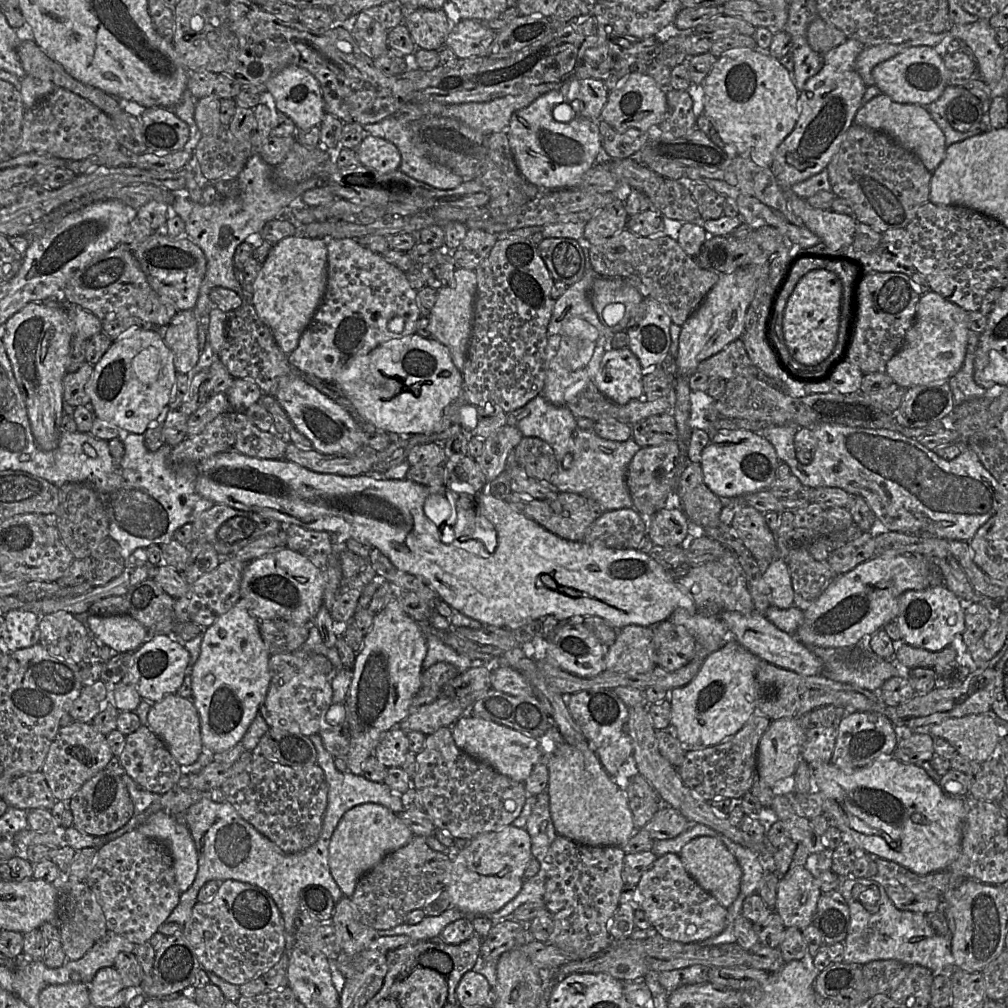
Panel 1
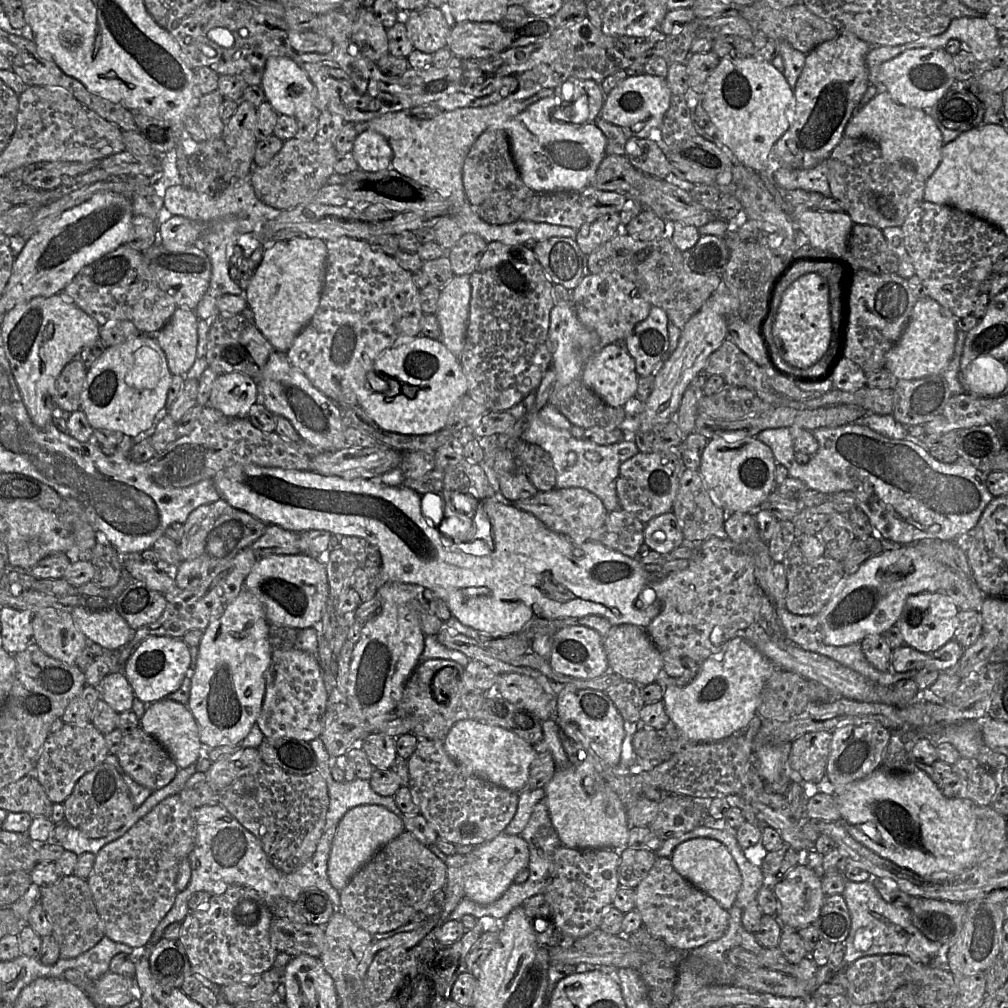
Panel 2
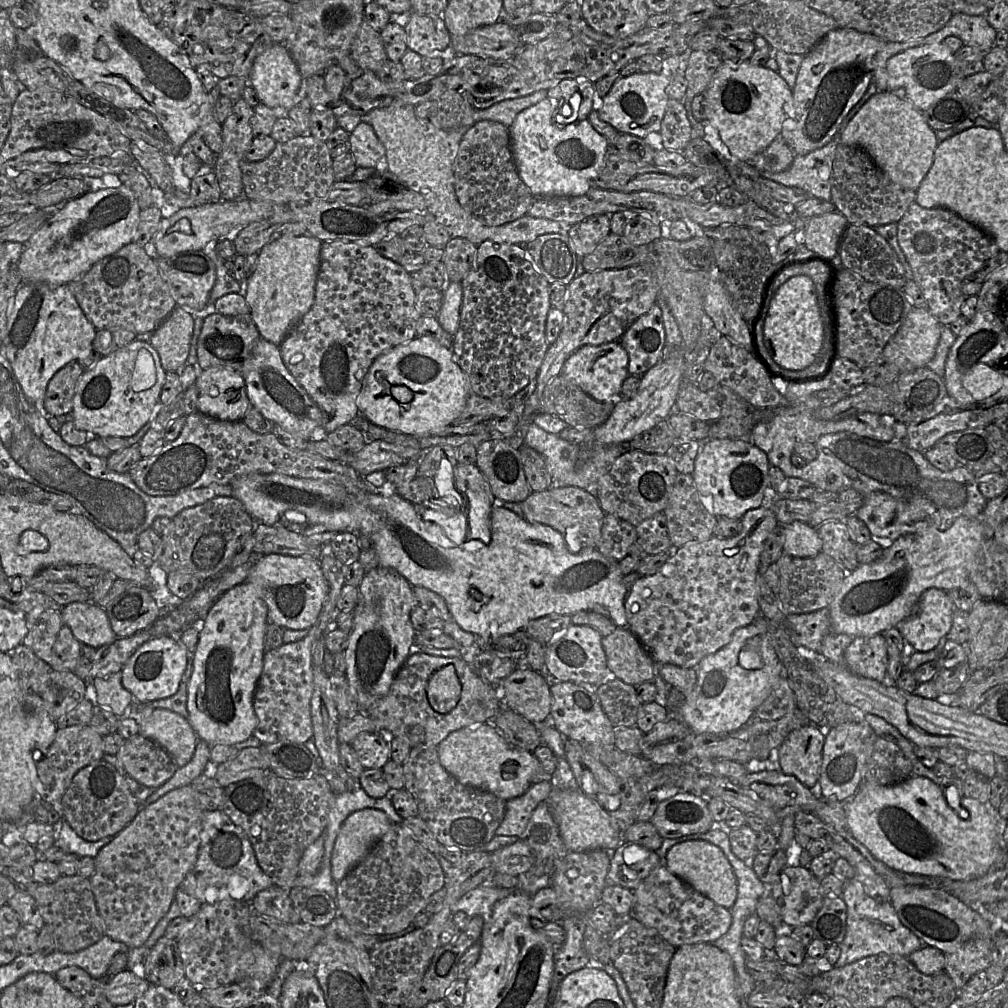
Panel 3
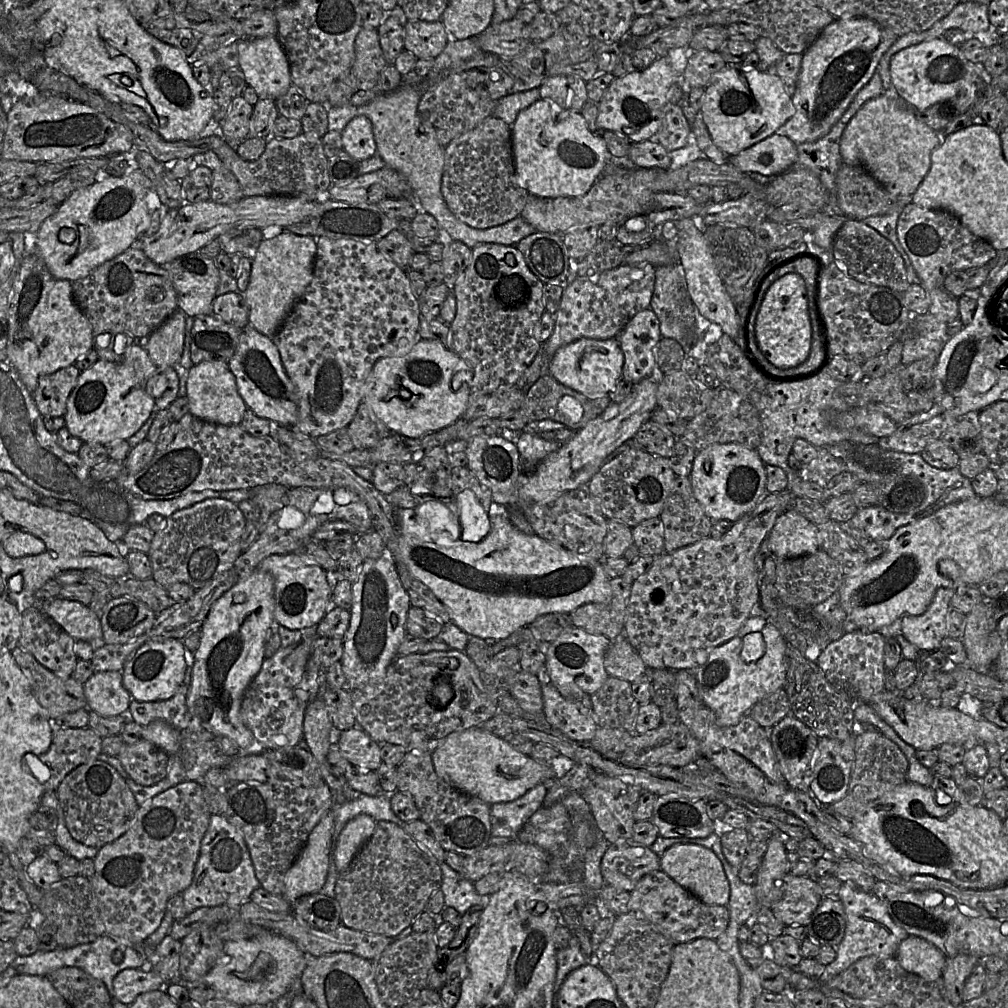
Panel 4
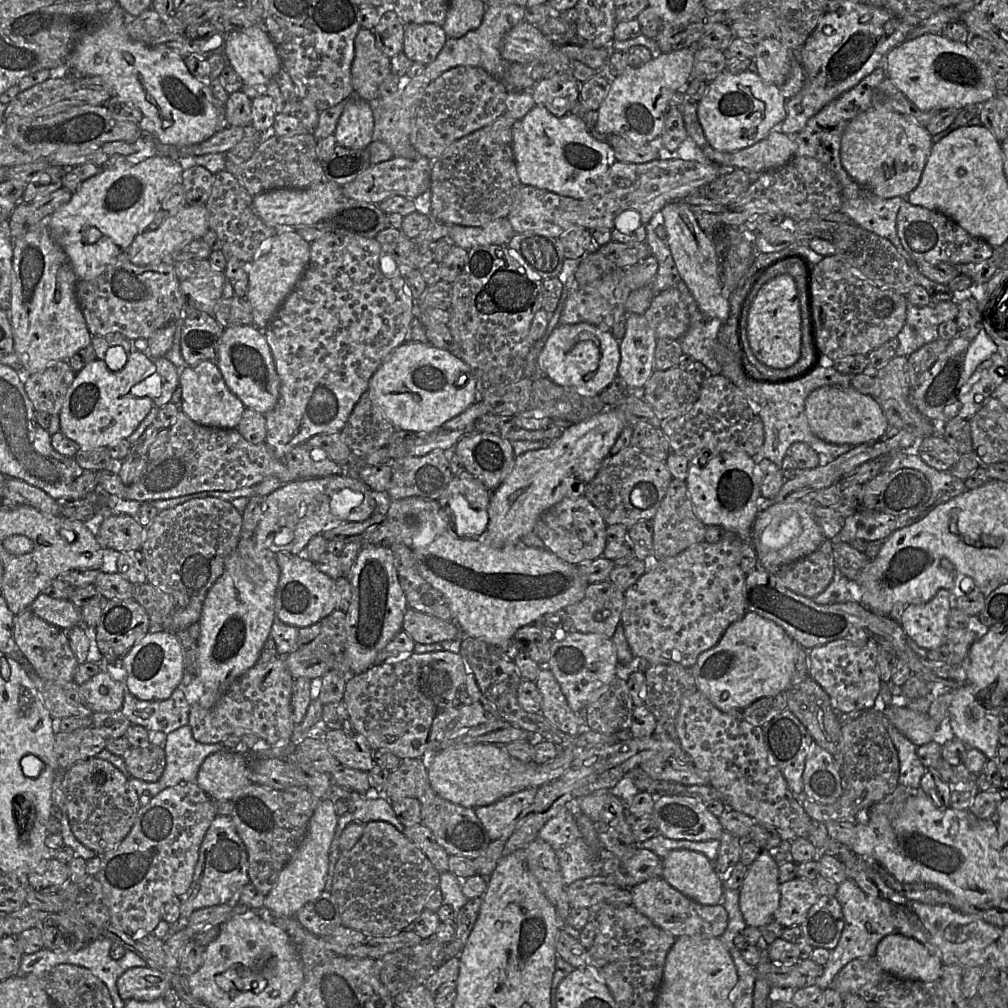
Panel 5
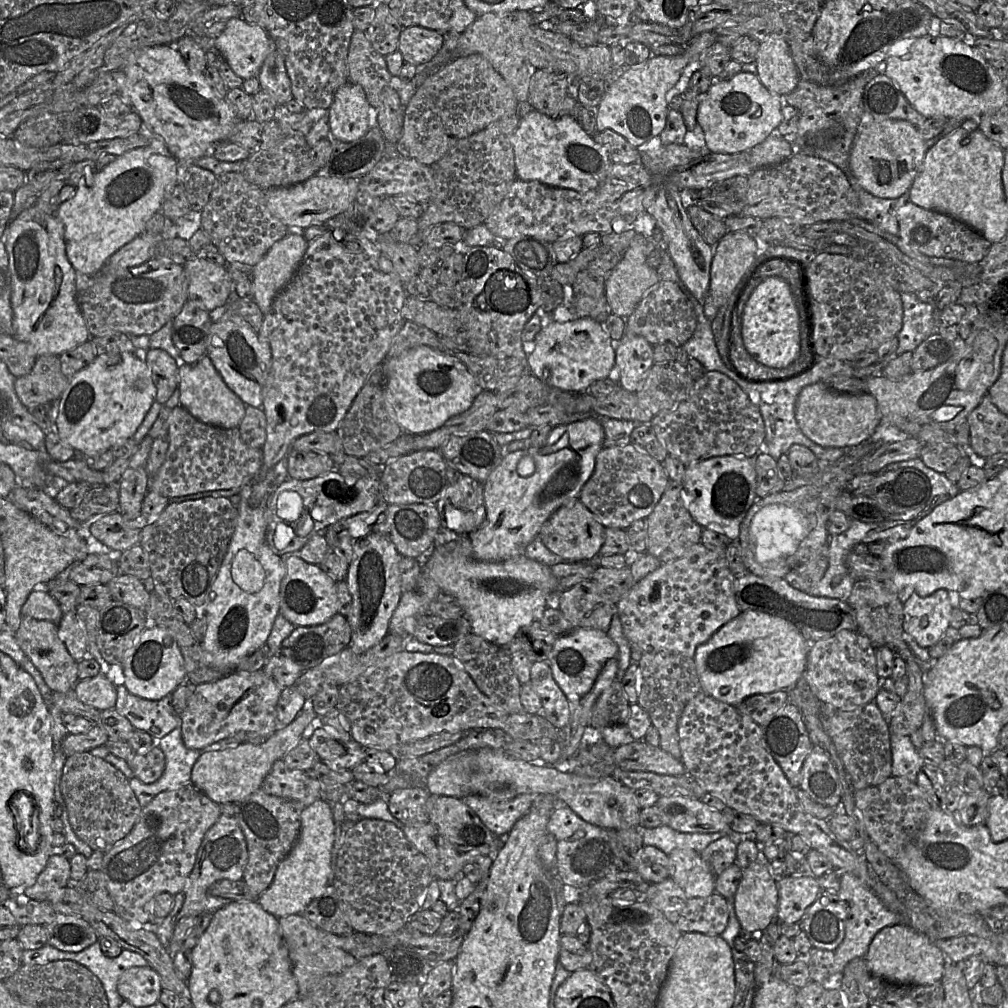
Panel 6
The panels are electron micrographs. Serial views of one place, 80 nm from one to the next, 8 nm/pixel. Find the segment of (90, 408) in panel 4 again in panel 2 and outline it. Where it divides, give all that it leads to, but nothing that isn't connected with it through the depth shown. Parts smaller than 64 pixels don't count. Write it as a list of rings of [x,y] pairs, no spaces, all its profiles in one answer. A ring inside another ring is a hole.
[[[138,334],[121,344],[105,349],[97,361],[87,369],[85,382],[80,395],[82,410],[93,429],[108,429],[134,437],[148,429],[157,414],[165,406],[172,373],[166,356],[154,336]]]

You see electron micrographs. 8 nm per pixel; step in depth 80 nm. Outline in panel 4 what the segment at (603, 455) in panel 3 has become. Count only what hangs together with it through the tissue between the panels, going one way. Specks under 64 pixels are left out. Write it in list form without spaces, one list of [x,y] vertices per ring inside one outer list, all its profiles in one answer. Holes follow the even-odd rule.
[[[532,430],[522,432],[505,432],[501,435],[516,445],[521,462],[529,465],[529,468],[536,467],[545,457],[559,449],[559,443],[541,438]]]

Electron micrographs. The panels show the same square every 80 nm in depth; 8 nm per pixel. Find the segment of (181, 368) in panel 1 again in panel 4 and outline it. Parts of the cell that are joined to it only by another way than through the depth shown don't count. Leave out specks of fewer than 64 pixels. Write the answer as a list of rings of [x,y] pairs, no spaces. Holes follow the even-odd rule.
[[[179,309],[149,334],[144,347],[160,369],[179,364],[184,348],[186,315]]]

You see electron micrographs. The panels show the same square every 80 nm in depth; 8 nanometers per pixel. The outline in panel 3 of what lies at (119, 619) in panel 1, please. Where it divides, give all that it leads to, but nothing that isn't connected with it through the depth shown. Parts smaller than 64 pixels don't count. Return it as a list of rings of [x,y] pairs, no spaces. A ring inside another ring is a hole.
[[[93,602],[69,603],[60,608],[60,613],[65,624],[81,644],[97,649],[117,639],[106,610]]]

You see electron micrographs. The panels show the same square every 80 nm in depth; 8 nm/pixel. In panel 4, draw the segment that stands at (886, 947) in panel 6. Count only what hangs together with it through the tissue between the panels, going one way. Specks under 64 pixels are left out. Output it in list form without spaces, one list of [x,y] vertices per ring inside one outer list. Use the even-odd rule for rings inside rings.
[[[910,935],[899,944],[895,959],[904,970],[927,981],[942,977],[946,965],[946,957],[938,948]]]

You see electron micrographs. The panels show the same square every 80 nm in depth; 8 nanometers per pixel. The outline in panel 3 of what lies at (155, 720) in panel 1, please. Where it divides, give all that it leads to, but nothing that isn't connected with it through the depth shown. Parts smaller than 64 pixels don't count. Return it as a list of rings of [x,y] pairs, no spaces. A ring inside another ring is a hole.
[[[158,708],[140,722],[139,728],[142,736],[153,740],[170,754],[177,767],[191,760],[199,738],[188,719]]]

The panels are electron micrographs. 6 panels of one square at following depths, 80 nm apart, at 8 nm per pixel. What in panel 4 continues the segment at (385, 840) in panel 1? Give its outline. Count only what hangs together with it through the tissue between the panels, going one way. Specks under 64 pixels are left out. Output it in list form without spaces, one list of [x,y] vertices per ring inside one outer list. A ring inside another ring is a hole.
[[[361,814],[350,820],[341,831],[334,854],[338,873],[345,871],[363,845],[373,835],[376,821],[369,815]]]

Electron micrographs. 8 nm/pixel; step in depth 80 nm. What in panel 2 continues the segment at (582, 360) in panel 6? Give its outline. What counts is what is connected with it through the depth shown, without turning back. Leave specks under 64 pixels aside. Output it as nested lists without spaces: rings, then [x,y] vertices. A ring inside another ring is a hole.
[[[621,343],[600,348],[585,364],[580,380],[597,394],[607,405],[624,407],[634,401],[639,375],[635,361]]]

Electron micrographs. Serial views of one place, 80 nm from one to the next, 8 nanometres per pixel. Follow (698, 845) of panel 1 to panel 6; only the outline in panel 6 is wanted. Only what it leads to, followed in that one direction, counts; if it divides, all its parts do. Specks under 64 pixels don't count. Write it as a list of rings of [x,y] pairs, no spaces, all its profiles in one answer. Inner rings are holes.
[[[675,849],[668,855],[670,878],[690,897],[707,897],[715,892],[715,876],[700,854]]]

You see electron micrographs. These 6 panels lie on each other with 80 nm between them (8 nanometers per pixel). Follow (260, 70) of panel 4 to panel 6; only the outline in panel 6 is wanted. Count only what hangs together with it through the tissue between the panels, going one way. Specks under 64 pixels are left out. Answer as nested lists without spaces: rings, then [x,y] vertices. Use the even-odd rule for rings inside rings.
[[[240,17],[230,19],[225,29],[215,38],[215,48],[224,56],[226,63],[243,80],[258,76],[273,43],[266,29],[249,24]]]

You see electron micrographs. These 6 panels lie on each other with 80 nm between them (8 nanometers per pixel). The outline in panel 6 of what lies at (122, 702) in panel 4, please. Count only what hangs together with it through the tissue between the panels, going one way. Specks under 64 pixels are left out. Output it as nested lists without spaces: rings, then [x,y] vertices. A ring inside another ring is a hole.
[[[103,673],[89,680],[79,680],[74,686],[74,691],[81,702],[100,711],[115,707],[116,686]]]

